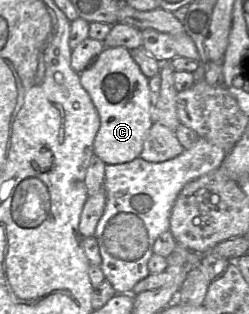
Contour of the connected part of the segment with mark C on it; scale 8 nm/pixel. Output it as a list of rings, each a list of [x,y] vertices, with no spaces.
[[[121,46],[105,47],[92,65],[79,74],[100,118],[93,153],[105,164],[123,164],[140,156],[144,140],[155,120],[150,102],[149,78]]]

